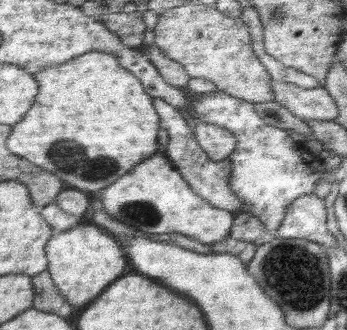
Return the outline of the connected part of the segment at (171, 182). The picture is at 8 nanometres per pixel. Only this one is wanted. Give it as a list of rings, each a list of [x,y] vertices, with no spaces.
[[[157,153],[131,169],[133,172],[121,176],[96,196],[102,208],[115,220],[145,234],[183,233],[203,244],[213,244],[230,236],[235,214],[212,206],[197,195],[165,154]]]

